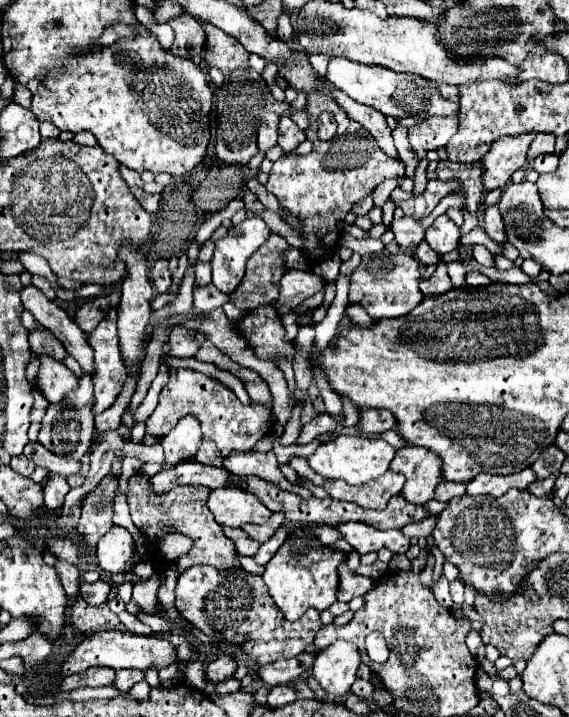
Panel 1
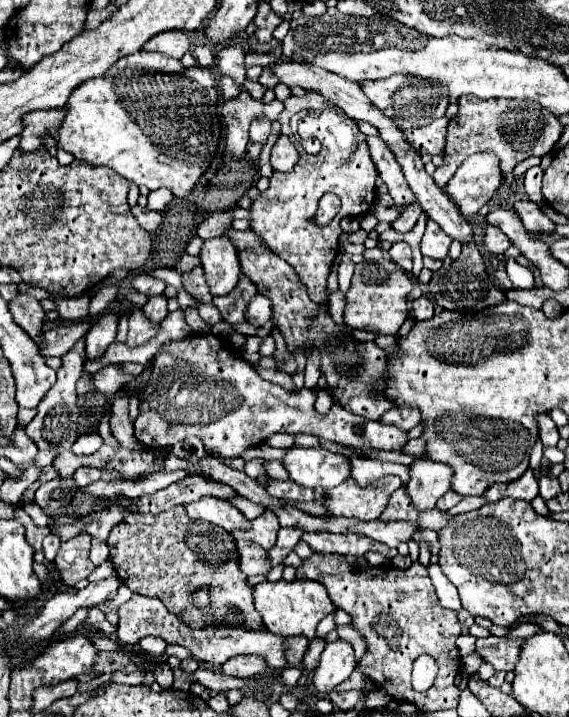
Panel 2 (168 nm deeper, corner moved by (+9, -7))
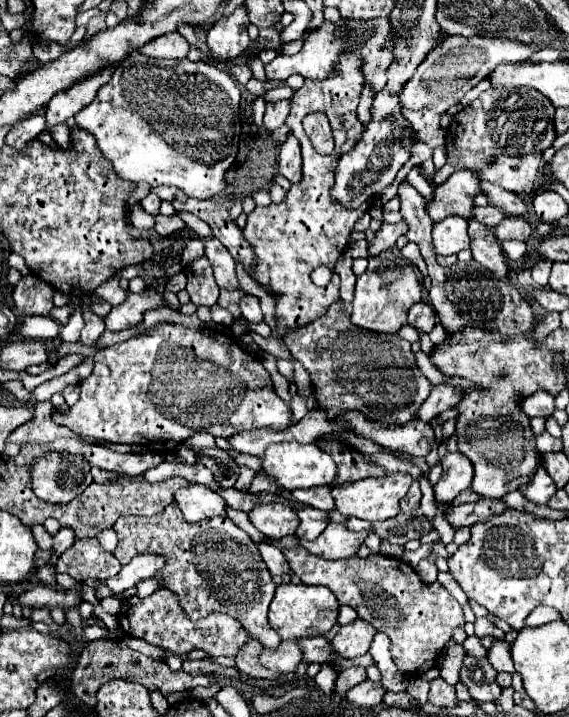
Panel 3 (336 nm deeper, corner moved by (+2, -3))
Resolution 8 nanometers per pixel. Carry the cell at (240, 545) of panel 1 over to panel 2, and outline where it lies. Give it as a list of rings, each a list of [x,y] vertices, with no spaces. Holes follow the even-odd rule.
[[[245,539],[235,541],[235,545],[239,553],[237,565],[245,575],[265,575],[269,571],[269,565],[265,563],[267,551],[261,551],[255,543],[245,543]]]

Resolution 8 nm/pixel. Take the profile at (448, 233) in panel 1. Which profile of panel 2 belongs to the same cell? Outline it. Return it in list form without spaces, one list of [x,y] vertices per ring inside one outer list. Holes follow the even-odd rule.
[[[427,219],[425,235],[421,241],[421,253],[431,259],[445,259],[449,253],[449,245],[451,245],[451,237],[445,235],[445,231],[441,231],[441,227],[433,223],[433,219]]]

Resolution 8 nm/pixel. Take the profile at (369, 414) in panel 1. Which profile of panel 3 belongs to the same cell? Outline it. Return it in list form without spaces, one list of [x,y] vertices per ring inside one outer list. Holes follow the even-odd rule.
[[[436,385],[430,393],[430,397],[424,401],[424,407],[420,407],[420,419],[430,421],[432,417],[454,409],[462,401],[464,393],[458,389],[452,389],[448,385]]]

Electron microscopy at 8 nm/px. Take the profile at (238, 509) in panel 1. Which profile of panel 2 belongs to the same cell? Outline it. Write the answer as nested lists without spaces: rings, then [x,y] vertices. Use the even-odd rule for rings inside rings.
[[[199,499],[197,503],[185,505],[187,513],[191,519],[203,519],[209,521],[213,525],[223,527],[227,533],[235,531],[235,529],[249,529],[249,519],[237,509],[233,507],[229,501],[223,499]]]

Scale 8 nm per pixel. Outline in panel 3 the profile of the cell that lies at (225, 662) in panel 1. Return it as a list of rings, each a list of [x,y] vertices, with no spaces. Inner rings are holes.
[[[282,641],[276,651],[264,651],[260,655],[260,663],[274,673],[294,673],[302,661],[302,649],[296,641]]]

